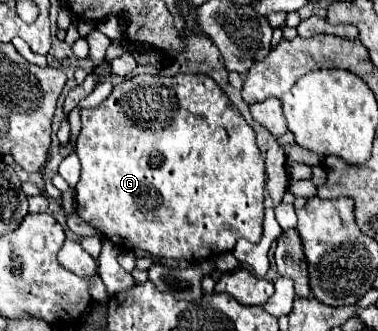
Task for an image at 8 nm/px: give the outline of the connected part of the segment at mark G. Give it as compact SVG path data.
M134 75L124 79L114 87L110 97L102 101L94 109L82 109L82 129L76 141L76 155L82 163L82 175L76 185L78 209L76 213L90 223L94 229L104 233L108 241L116 247L124 249L140 249L154 257L170 257L170 259L186 259L190 263L204 261L208 257L230 251L238 239L248 239L250 243L258 243L262 237L262 219L264 219L264 185L266 173L262 165L262 155L256 147L254 129L244 121L238 109L230 103L228 95L220 89L220 85L208 75Z

